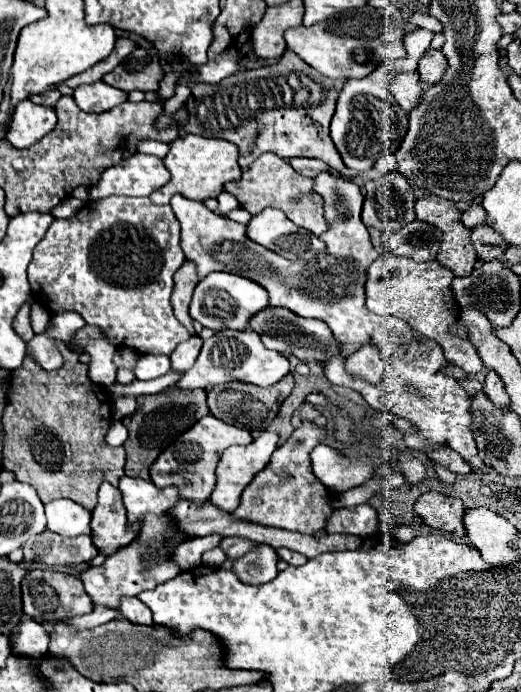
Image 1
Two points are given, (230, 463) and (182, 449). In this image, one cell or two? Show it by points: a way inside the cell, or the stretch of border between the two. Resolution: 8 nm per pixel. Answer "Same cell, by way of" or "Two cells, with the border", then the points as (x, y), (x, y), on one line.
Two cells, with the border (210, 500), (216, 484), (215, 470), (220, 462), (222, 453), (228, 447), (234, 445), (249, 445), (252, 443), (254, 435)

